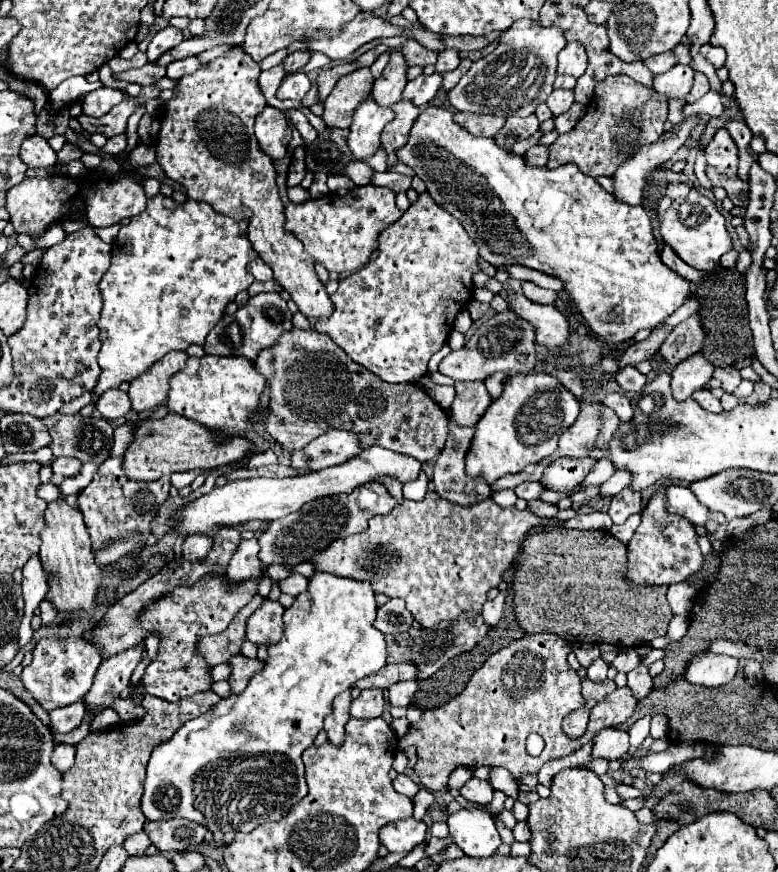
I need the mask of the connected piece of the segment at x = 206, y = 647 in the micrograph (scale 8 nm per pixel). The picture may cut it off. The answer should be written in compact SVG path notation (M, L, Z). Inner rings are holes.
M256 594L252 602L246 608L242 608L242 612L238 612L238 616L230 622L230 626L224 632L206 636L198 642L198 652L210 666L228 662L232 656L240 652L242 642L246 640L246 620L262 606L262 602L264 598Z

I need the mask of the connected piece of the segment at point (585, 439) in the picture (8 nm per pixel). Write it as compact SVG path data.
M582 402L582 410L576 424L560 436L560 446L550 456L550 460L562 458L562 456L580 458L590 454L590 448L594 446L594 440L600 430L600 418L598 418L600 406L602 404L598 402Z

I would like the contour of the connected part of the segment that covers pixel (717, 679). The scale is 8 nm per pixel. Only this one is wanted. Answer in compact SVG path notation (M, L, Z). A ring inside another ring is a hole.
M704 652L704 654L694 654L686 662L684 680L688 680L690 684L714 688L728 684L736 676L736 670L738 670L738 658Z

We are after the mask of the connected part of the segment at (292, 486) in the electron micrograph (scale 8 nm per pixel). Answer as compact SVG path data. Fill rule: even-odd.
M372 446L368 450L362 450L358 456L352 460L346 460L344 464L318 470L318 472L308 472L302 476L292 476L292 478L248 478L248 480L234 480L228 482L220 488L214 488L210 494L198 498L196 502L184 506L180 510L180 518L176 526L180 528L182 536L196 534L196 532L214 532L222 526L234 526L242 524L248 520L278 520L284 518L290 512L300 510L306 502L322 498L322 496L332 496L332 494L350 494L354 488L380 482L380 476L388 476L392 480L398 480L400 484L416 480L420 474L420 464L404 454Z

